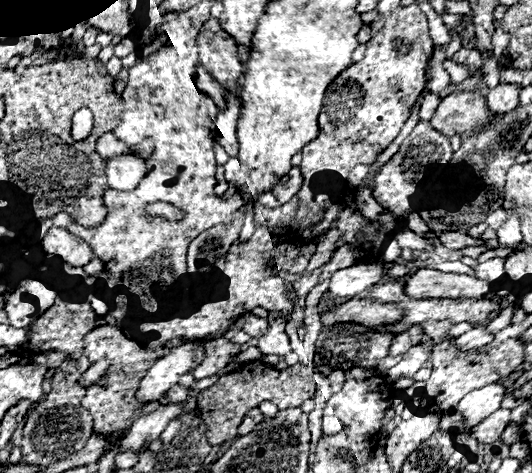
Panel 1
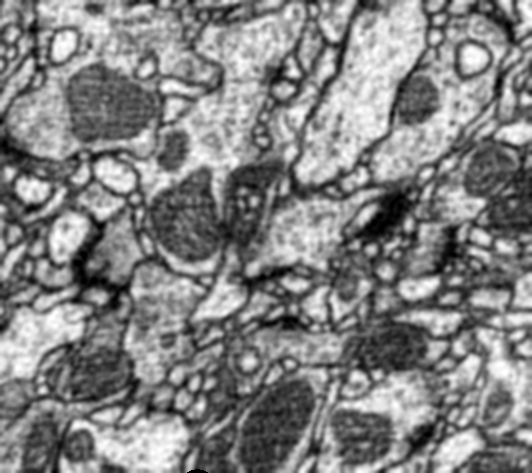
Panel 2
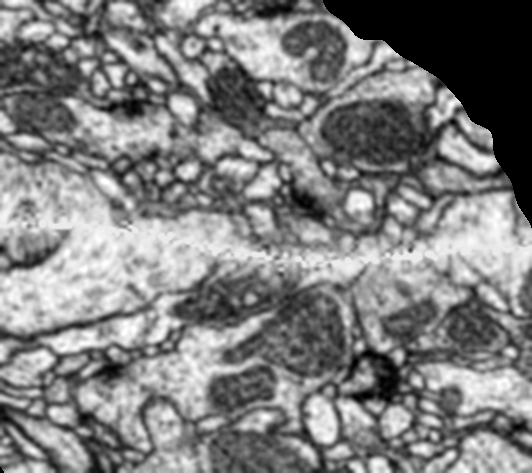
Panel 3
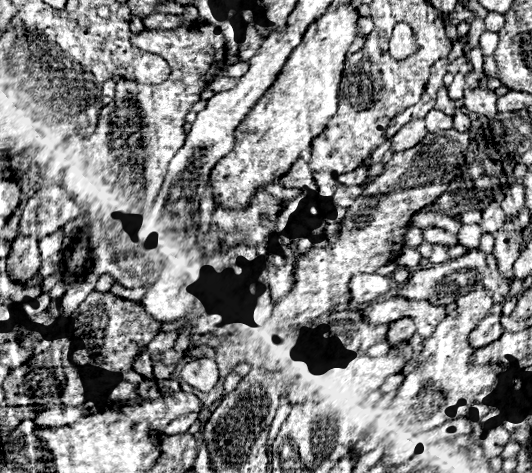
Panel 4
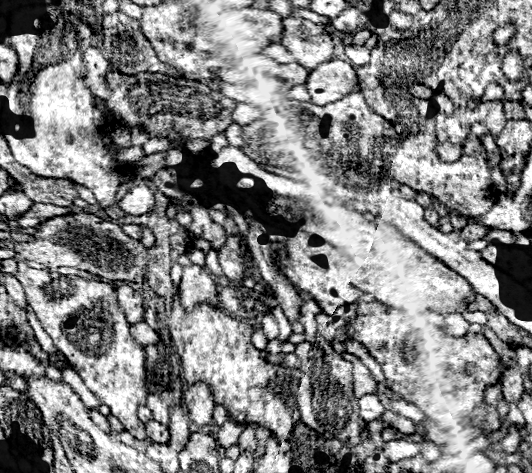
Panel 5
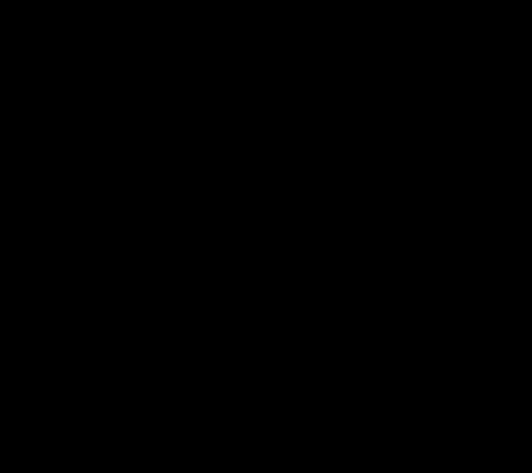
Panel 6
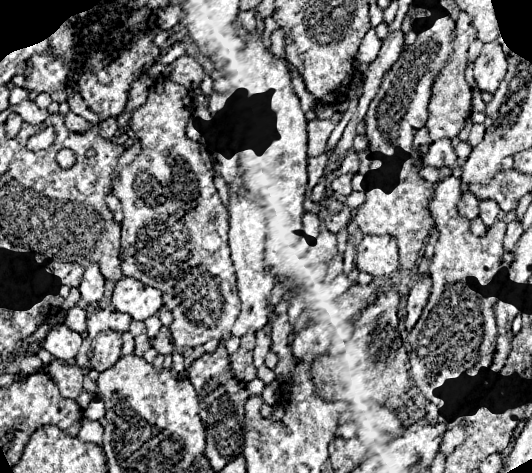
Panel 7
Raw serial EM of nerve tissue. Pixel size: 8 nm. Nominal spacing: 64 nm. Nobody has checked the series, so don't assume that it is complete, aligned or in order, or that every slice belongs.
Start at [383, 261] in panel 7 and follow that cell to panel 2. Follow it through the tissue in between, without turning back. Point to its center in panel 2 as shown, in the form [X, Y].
[315, 305]

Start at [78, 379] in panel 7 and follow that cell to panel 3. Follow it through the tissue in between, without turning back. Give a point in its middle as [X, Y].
[427, 448]

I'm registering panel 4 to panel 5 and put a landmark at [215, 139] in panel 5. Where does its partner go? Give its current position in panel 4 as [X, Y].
[134, 309]

